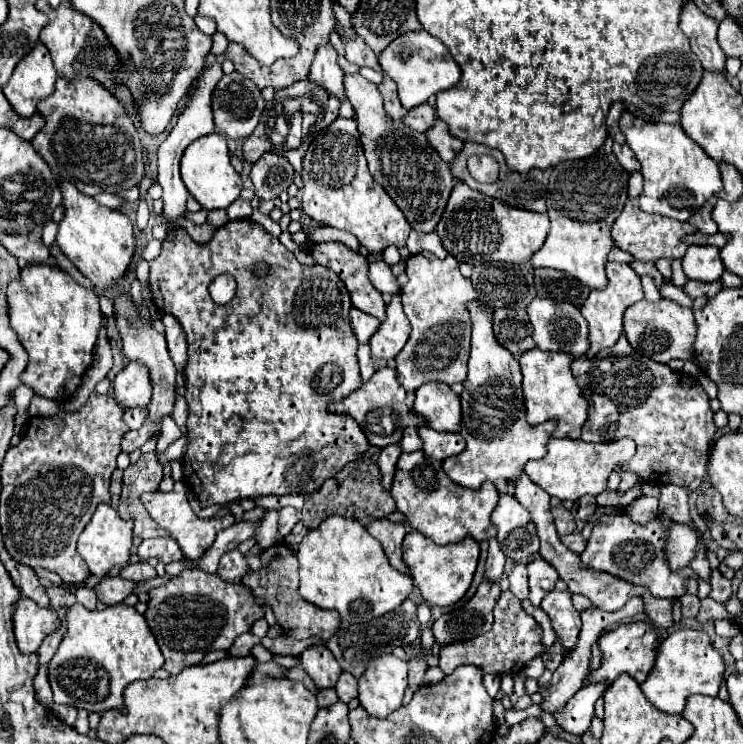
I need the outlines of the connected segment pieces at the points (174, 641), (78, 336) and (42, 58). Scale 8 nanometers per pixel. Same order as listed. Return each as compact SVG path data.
M186 569L182 571L182 575L172 577L166 585L160 585L156 589L150 591L150 599L148 599L148 611L144 613L148 627L152 629L158 647L164 655L164 669L170 675L178 675L184 667L188 665L198 665L202 661L202 657L210 651L226 651L234 639L246 631L250 631L250 625L264 617L264 609L254 601L254 593L242 585L242 583L226 583L224 579L220 579L218 575L210 575L202 569Z
M32 265L22 267L20 271L22 279L18 283L8 285L8 303L10 303L10 327L18 333L20 343L30 355L28 367L22 371L20 379L24 385L32 387L32 391L44 399L54 401L68 401L78 387L82 385L84 373L88 371L92 357L94 357L94 345L98 339L98 331L102 327L102 311L98 305L98 295L92 289L86 289L78 285L66 271L54 265Z
M38 41L34 51L30 51L22 63L18 63L2 91L18 115L30 117L36 113L36 103L54 91L56 77L50 51L46 51L46 45Z

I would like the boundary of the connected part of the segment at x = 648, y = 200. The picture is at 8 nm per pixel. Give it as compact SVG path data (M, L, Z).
M630 111L622 113L620 129L626 135L628 147L634 151L642 165L644 189L638 197L642 211L660 213L678 221L688 221L712 195L722 191L722 179L718 177L718 163L698 151L694 143L680 127L680 123L650 123Z

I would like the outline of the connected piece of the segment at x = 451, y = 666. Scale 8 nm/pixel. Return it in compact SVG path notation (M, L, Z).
M504 591L494 607L494 627L486 635L476 637L472 641L442 647L440 669L448 675L460 665L476 665L484 673L498 673L498 675L518 673L528 665L528 661L542 655L544 651L546 647L542 643L542 627L522 611L520 601L512 591Z

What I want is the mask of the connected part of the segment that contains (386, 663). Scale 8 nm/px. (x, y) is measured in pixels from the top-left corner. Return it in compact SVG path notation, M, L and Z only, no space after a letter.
M380 655L358 679L360 705L372 717L388 717L402 705L406 685L406 661L394 655Z

